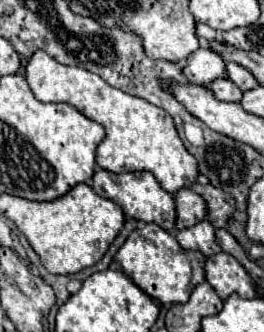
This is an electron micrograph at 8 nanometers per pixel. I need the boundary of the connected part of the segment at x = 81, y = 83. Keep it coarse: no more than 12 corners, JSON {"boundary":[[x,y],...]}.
{"boundary":[[37,50],[27,82],[105,128],[97,164],[175,194],[199,164],[173,118]]}

